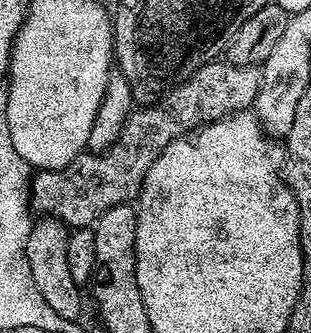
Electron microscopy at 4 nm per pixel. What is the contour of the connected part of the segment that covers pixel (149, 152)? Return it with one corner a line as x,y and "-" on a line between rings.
225,61
204,64
182,83
171,86
158,102
131,110
124,133
116,137
107,151
83,153
66,167
38,171
30,183
31,208
59,219
71,229
93,228
94,222
108,209
137,200
146,179
146,168
154,164
172,141
186,138
207,123
253,108
256,93
260,93
261,76
261,66
232,65

